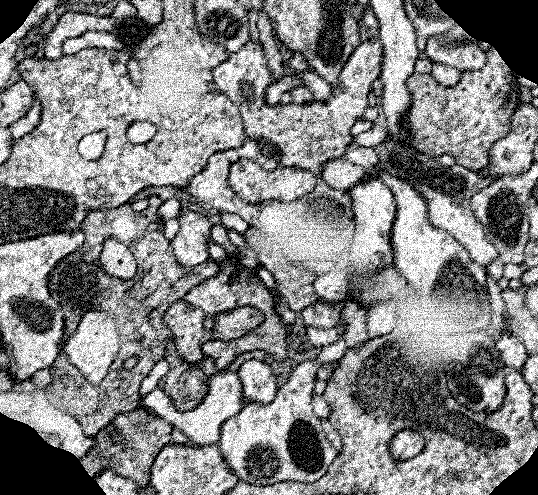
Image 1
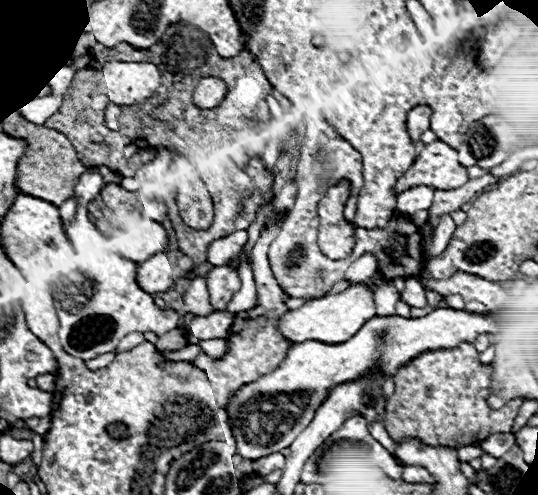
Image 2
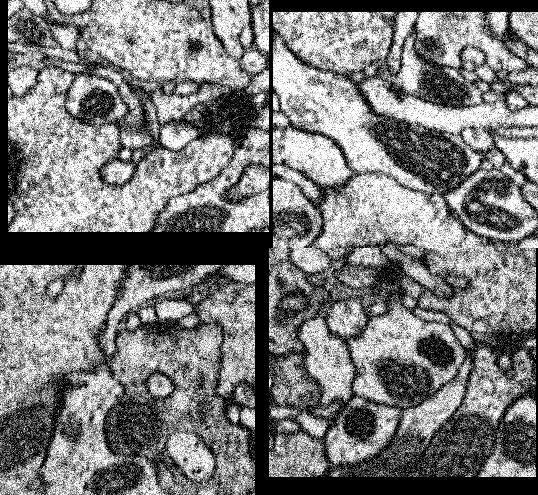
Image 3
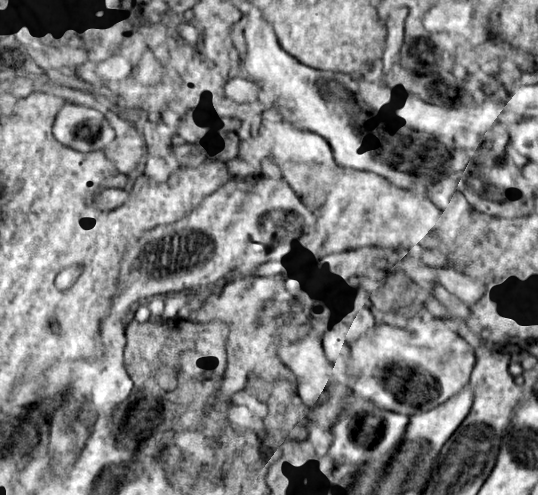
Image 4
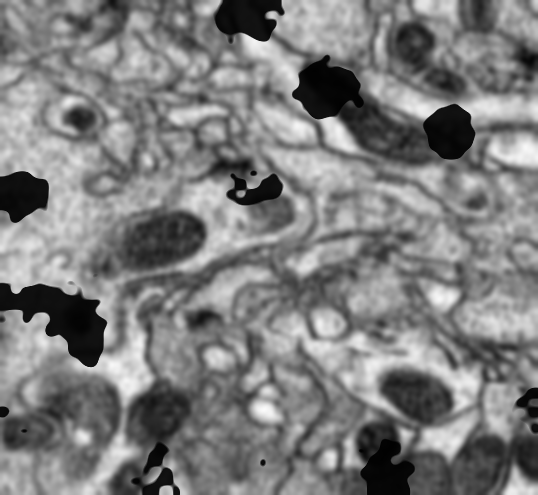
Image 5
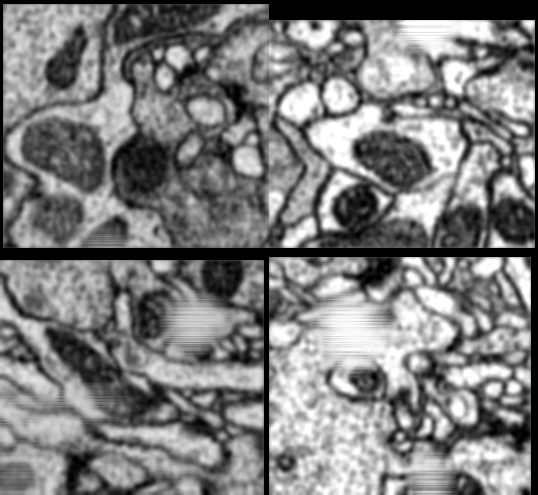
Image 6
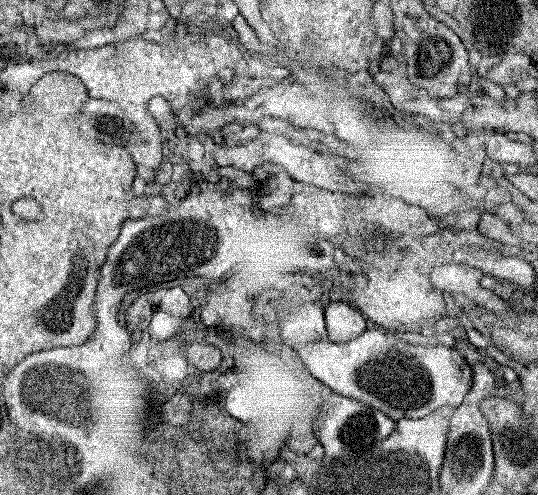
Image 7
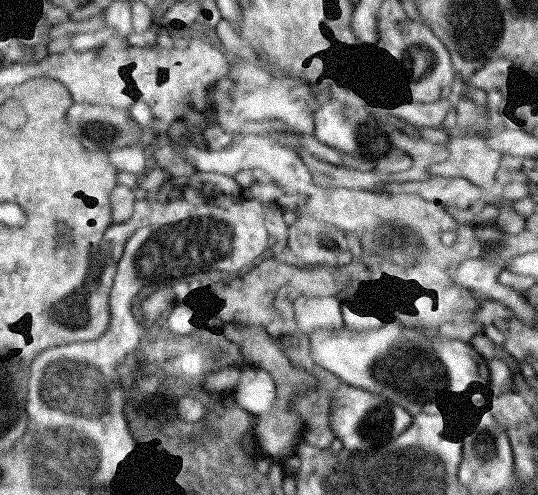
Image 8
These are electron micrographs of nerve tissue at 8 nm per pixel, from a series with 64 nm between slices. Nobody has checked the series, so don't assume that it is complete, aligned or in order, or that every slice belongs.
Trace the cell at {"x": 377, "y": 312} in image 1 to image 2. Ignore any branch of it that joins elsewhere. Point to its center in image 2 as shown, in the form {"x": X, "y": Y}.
{"x": 213, "y": 348}

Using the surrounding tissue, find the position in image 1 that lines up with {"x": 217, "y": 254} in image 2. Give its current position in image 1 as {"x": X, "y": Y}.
{"x": 286, "y": 310}

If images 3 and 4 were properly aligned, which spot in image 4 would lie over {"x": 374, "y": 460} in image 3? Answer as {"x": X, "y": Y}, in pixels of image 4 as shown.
{"x": 383, "y": 469}

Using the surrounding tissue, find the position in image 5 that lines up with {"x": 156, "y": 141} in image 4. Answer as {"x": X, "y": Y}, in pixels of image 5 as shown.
{"x": 146, "y": 127}

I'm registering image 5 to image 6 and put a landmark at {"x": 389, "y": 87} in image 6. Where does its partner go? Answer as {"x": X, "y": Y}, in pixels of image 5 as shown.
{"x": 376, "y": 311}

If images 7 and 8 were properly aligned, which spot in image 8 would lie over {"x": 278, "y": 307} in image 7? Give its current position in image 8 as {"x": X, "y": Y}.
{"x": 295, "y": 302}

